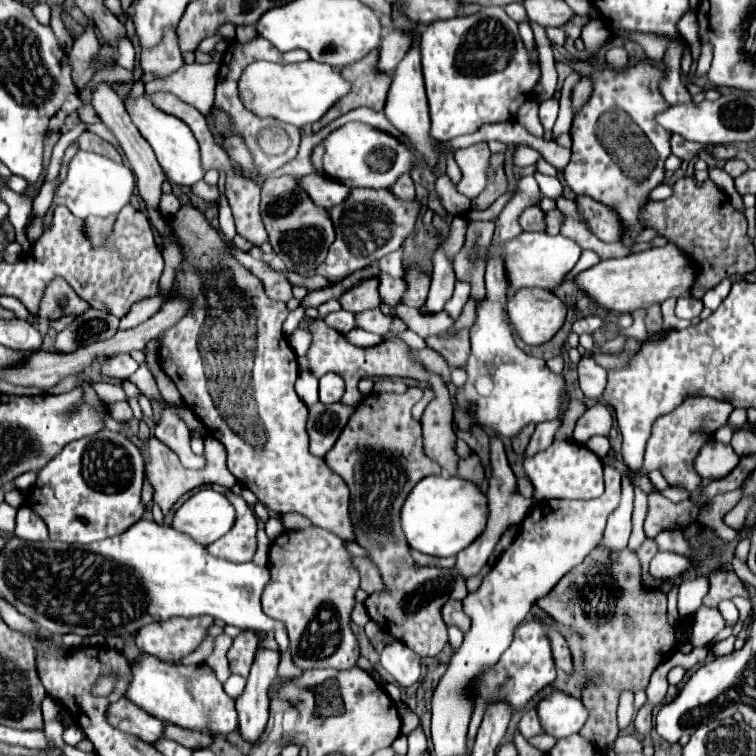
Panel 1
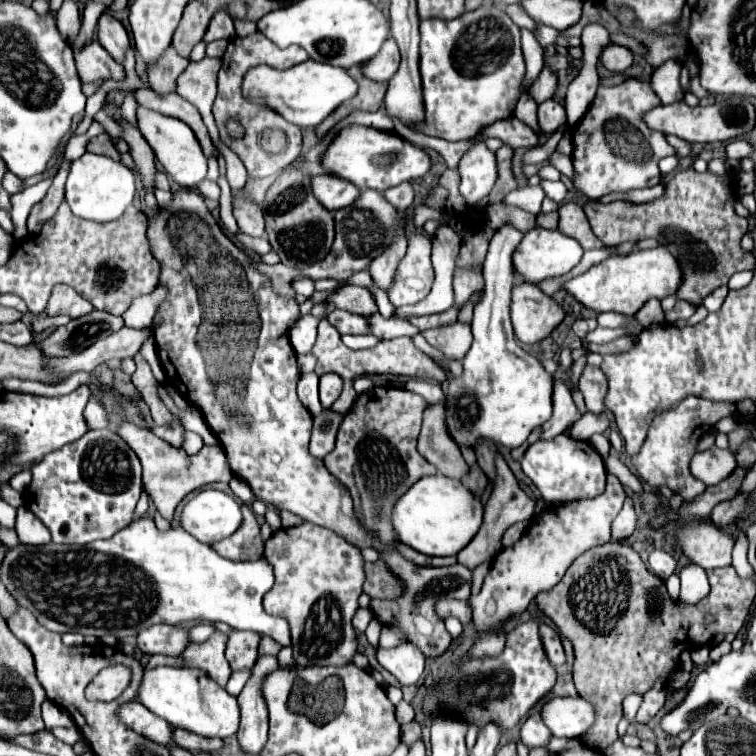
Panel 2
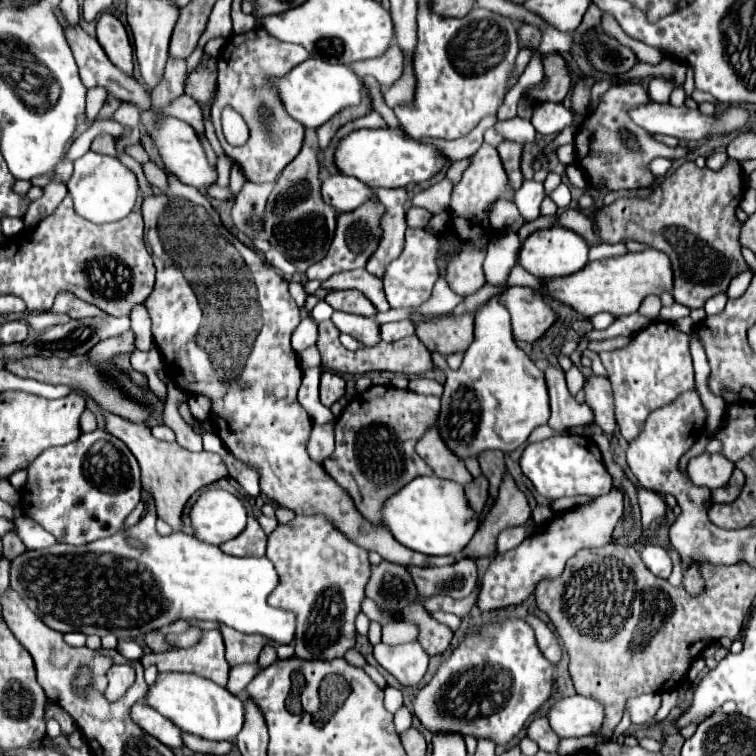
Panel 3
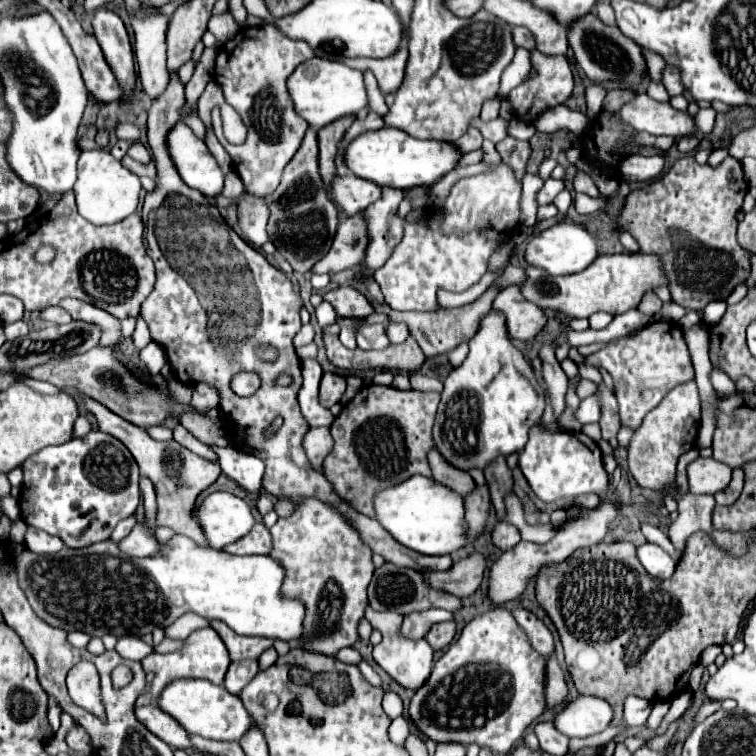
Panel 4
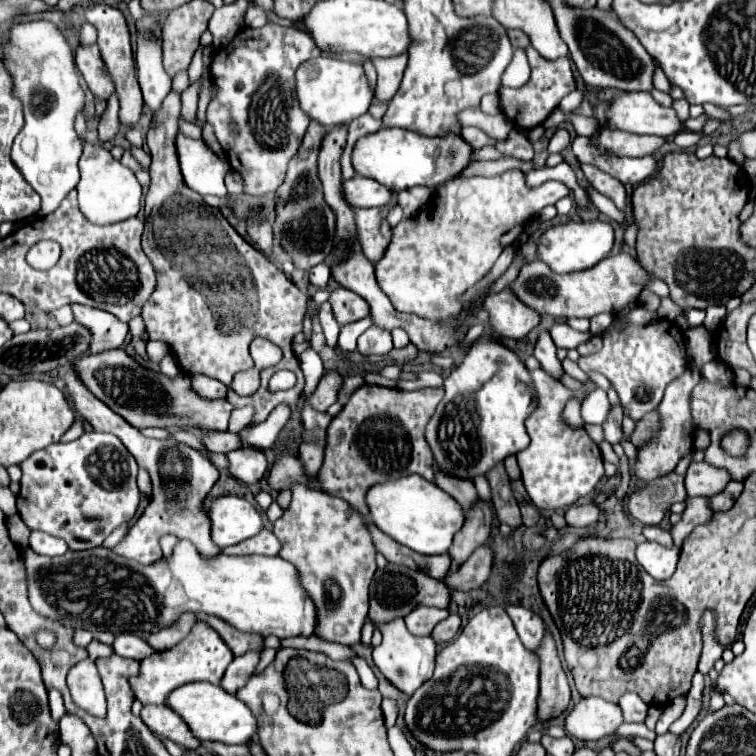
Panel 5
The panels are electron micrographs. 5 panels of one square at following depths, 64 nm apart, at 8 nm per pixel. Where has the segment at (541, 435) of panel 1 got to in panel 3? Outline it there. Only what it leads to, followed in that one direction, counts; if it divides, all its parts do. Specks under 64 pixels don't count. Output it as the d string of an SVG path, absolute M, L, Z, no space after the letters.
M550 364L544 370L546 376L546 386L548 386L548 396L550 396L550 420L548 424L554 430L570 430L574 426L586 426L594 422L594 412L588 408L588 404L578 404L566 388L566 378L562 368L556 368Z

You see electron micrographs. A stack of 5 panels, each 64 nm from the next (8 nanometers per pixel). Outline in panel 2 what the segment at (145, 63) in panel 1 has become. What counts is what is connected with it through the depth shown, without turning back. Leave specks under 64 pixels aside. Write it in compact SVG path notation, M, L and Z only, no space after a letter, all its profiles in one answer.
M170 46L164 52L164 56L156 62L156 66L150 68L150 72L148 72L148 82L150 82L152 90L158 96L166 96L170 92L176 92L176 80L186 70L186 66L188 66L188 60L178 56L174 52L174 48Z

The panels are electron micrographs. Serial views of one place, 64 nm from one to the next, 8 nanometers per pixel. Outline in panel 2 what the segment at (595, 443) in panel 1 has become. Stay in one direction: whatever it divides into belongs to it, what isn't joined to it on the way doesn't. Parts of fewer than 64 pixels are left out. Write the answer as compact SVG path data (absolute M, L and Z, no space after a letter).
M594 434L592 438L590 438L590 444L598 450L598 454L600 456L608 456L608 452L610 452L610 440L604 436L604 434Z

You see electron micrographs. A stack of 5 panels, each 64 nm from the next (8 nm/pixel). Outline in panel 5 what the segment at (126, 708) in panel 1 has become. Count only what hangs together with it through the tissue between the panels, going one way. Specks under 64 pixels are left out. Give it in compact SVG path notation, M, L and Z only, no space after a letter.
M166 704L144 706L140 712L140 718L152 732L158 732L158 734L174 740L176 744L184 746L186 750L198 750L202 746L202 742L190 732L186 722Z

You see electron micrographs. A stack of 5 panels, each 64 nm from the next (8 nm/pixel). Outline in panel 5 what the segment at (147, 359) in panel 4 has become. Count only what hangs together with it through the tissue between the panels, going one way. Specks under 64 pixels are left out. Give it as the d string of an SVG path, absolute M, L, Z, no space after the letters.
M148 341L146 351L149 358L156 364L169 352L169 347L162 341Z

